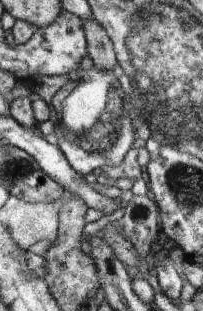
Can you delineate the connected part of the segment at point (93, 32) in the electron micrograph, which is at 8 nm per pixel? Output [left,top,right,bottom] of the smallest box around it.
[83,18,119,71]

